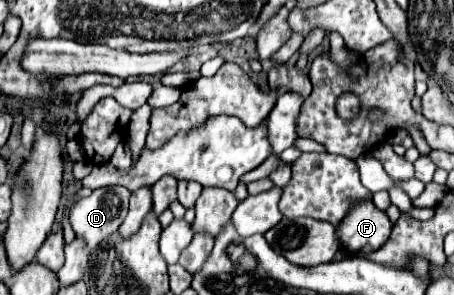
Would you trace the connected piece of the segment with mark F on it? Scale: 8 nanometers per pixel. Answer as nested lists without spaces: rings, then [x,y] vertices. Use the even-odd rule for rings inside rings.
[[[372,199],[356,201],[344,221],[338,225],[338,237],[348,253],[364,255],[380,249],[392,231],[388,215],[378,209]]]

